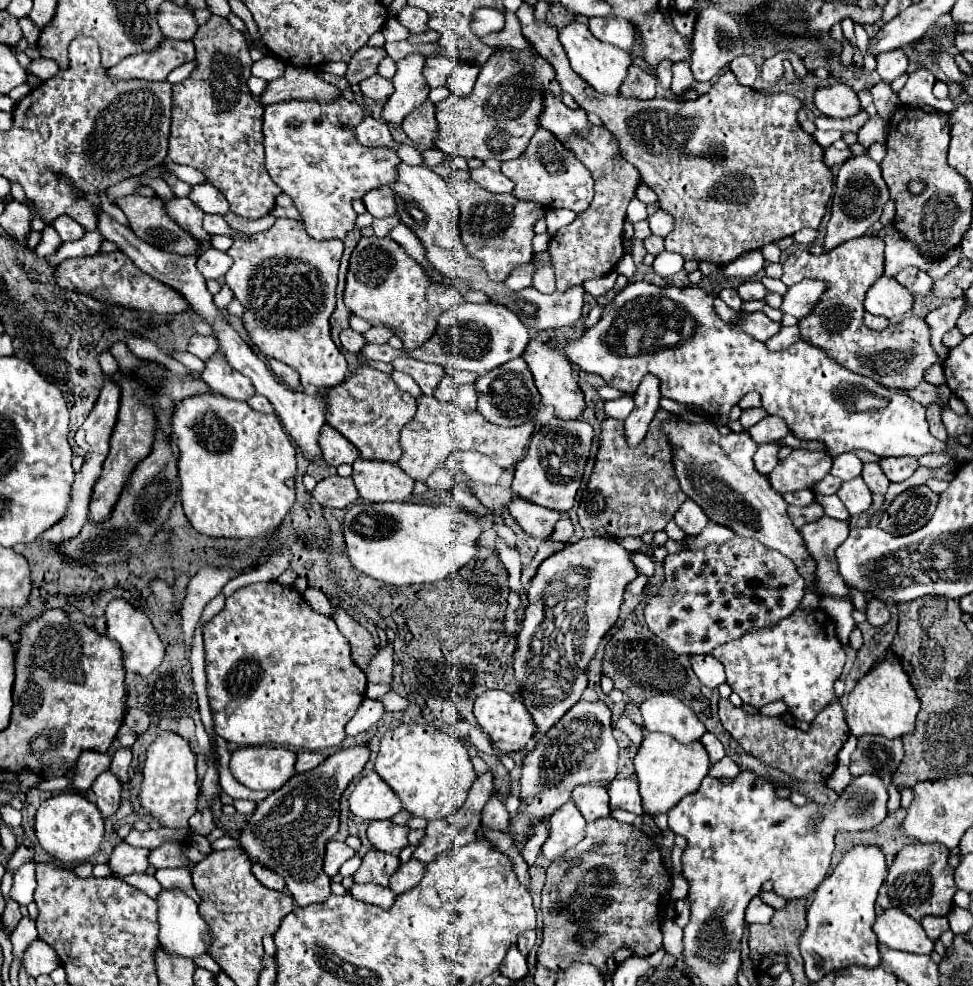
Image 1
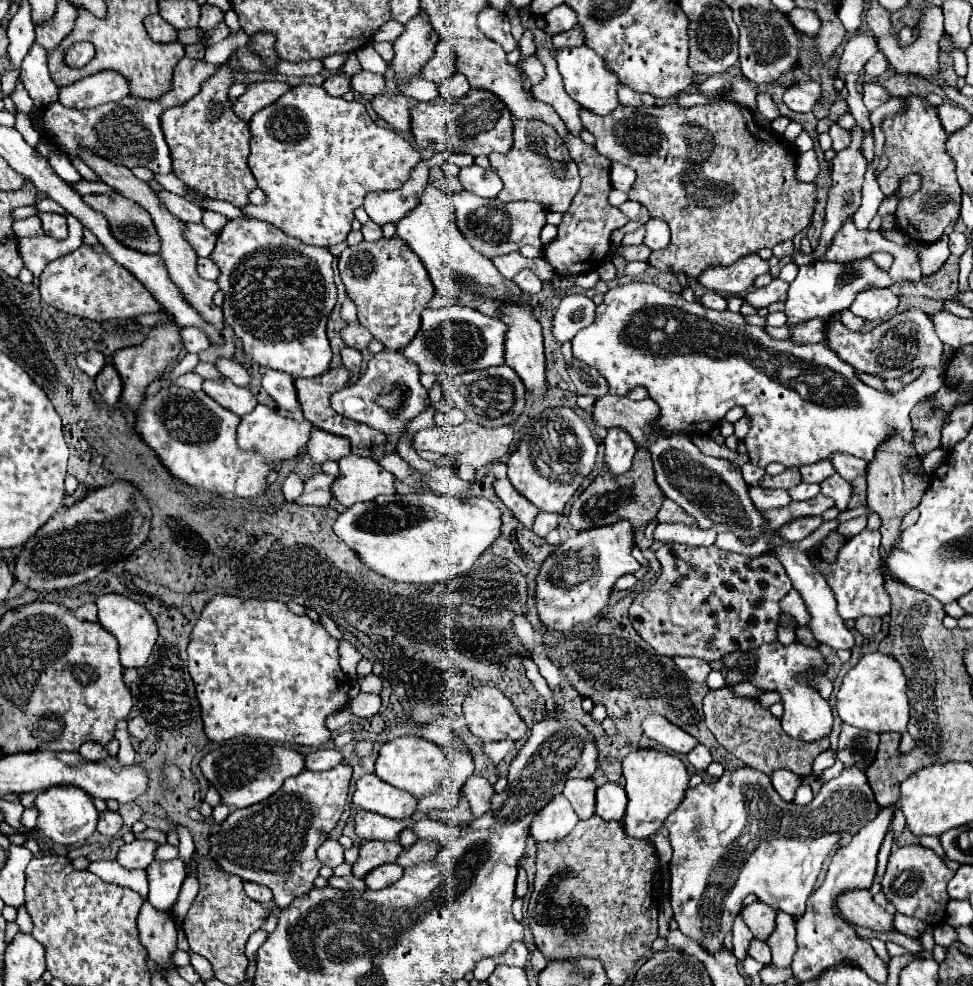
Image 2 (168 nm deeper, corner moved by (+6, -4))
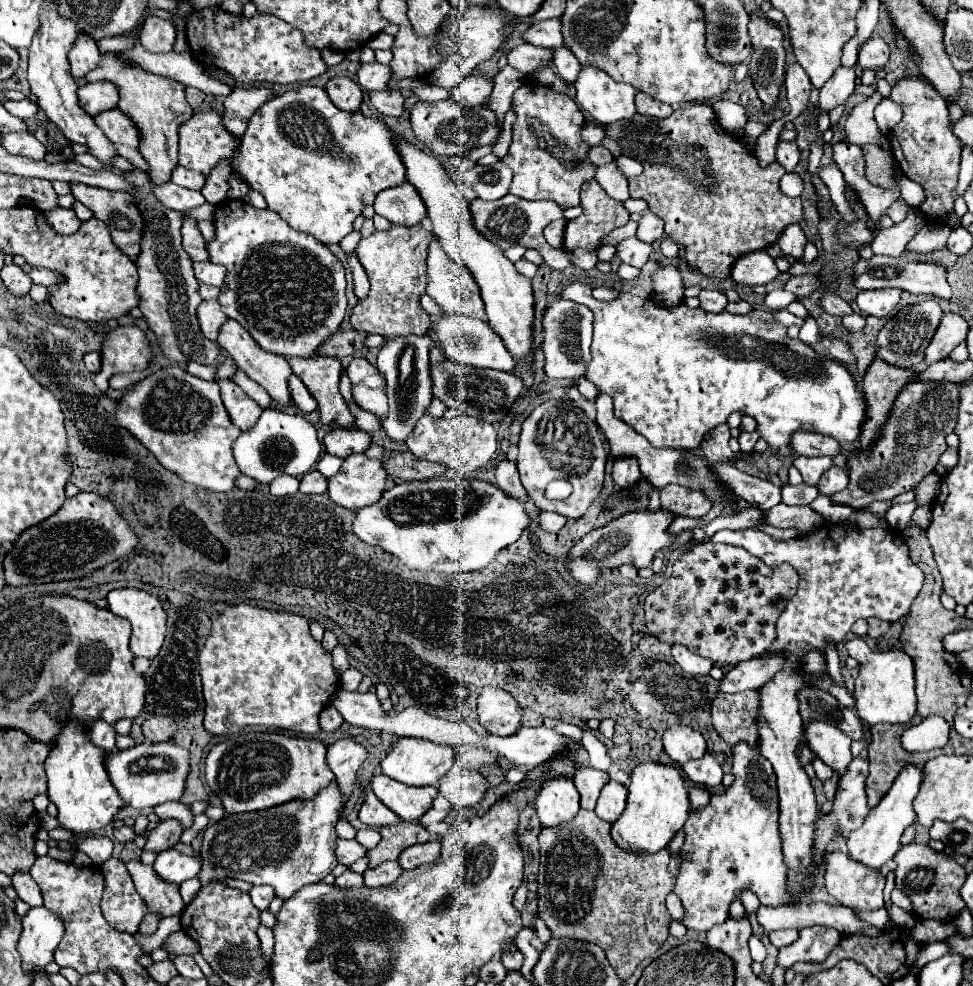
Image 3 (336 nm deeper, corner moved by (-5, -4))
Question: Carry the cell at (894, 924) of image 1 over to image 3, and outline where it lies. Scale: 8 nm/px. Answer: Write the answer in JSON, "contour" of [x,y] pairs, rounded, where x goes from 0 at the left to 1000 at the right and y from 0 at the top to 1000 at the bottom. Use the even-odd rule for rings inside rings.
{"contour":[[[848,864],[846,876],[848,876],[848,901],[864,919],[883,923],[901,923],[908,919],[910,888],[905,884],[899,884],[897,880],[891,880],[881,872],[875,872],[875,868],[866,864]]]}

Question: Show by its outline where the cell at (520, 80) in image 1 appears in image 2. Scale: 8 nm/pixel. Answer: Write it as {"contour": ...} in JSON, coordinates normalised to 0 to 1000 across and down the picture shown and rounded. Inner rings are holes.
{"contour":[[[485,89],[473,101],[456,101],[450,97],[442,103],[432,103],[423,112],[423,138],[434,152],[444,154],[462,152],[485,158],[504,158],[506,154],[518,156],[526,150],[526,120],[526,114],[512,97]]]}

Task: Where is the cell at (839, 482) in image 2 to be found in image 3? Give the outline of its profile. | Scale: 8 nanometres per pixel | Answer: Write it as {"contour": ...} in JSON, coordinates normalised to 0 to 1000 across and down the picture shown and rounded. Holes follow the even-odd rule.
{"contour":[[[854,473],[850,479],[846,479],[846,483],[842,485],[842,499],[844,501],[850,501],[850,503],[856,503],[858,499],[864,499],[868,497],[873,491],[873,483],[868,481],[866,475],[862,473]]]}

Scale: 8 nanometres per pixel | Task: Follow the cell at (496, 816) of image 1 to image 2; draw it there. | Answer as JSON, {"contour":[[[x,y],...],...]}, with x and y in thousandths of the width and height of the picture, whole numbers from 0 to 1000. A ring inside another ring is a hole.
{"contour":[[[483,787],[479,791],[479,795],[477,795],[477,805],[479,805],[481,813],[483,813],[487,830],[493,830],[493,828],[497,828],[497,824],[502,824],[508,801],[506,801],[506,797],[504,797],[504,793],[499,789]]]}

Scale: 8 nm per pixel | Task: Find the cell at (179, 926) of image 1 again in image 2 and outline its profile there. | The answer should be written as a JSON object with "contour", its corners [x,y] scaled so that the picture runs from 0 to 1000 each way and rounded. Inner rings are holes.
{"contour":[[[185,870],[175,872],[175,874],[156,874],[150,880],[150,884],[152,884],[152,897],[154,897],[152,915],[162,925],[177,929],[179,919],[183,915],[187,892],[191,888],[189,874]]]}

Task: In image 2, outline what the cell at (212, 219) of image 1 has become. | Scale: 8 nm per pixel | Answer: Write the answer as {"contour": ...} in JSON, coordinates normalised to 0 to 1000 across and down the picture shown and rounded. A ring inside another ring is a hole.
{"contour":[[[164,193],[162,199],[164,199],[166,207],[171,207],[171,211],[177,213],[177,217],[181,217],[185,223],[189,223],[189,225],[199,225],[199,227],[201,227],[201,225],[208,225],[208,215],[206,215],[199,207],[195,207],[193,203],[189,203],[187,199],[175,197],[175,195],[171,195],[171,193]]]}

